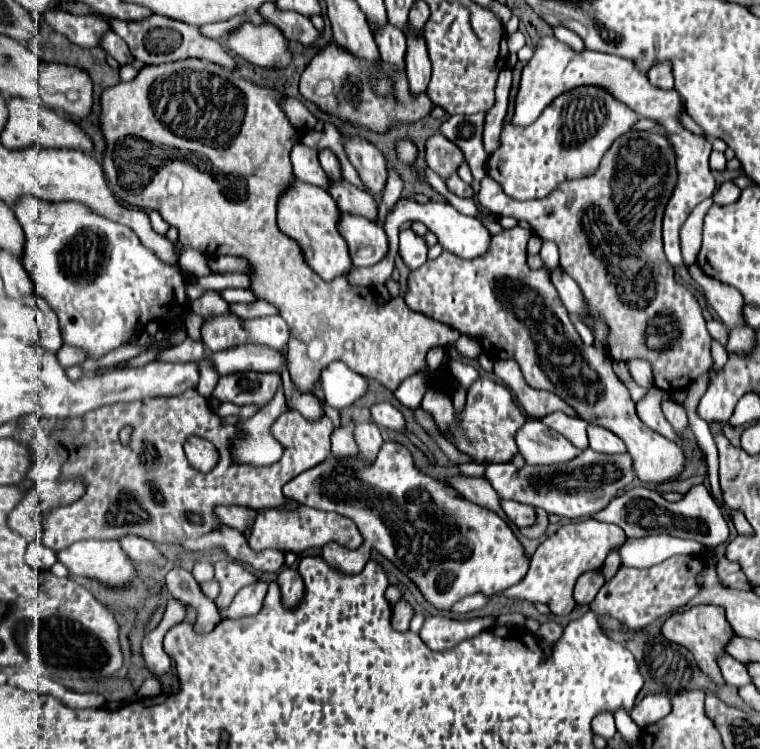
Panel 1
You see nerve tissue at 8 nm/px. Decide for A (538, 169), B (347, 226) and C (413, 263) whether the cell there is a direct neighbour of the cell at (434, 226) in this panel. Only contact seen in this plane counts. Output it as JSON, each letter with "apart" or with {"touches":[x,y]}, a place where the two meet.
{"A":"apart","B":{"touches":[387,238]},"C":{"touches":[398,239]}}

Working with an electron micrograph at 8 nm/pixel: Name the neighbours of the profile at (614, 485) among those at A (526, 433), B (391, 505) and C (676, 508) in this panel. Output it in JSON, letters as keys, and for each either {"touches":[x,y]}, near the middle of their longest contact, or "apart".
{"A":{"touches":[554,464]},"B":{"touches":[492,487]},"C":{"touches":[611,499]}}

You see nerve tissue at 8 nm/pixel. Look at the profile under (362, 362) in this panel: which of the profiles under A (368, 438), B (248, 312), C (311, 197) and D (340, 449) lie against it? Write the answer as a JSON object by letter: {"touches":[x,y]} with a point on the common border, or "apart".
{"A":"apart","B":{"touches":[269,303]},"C":{"touches":[298,244]},"D":"apart"}

